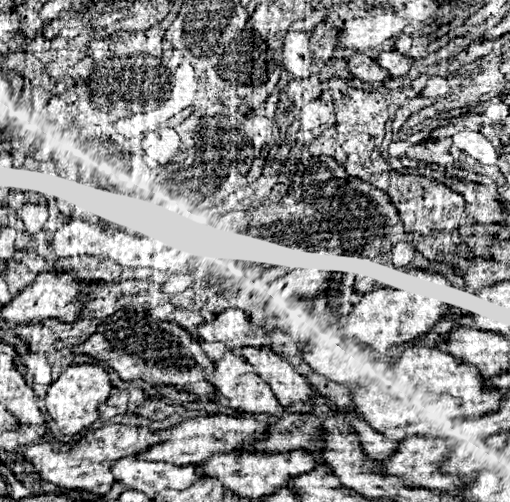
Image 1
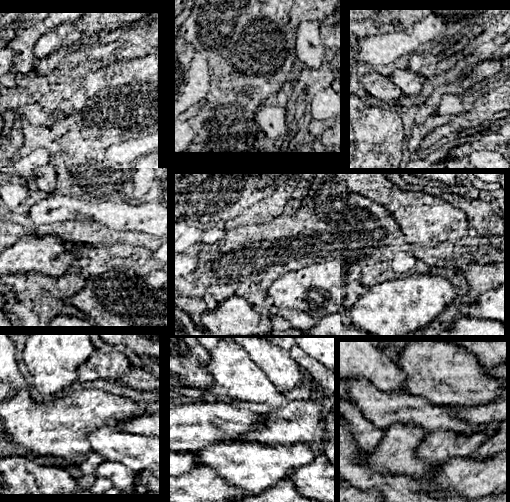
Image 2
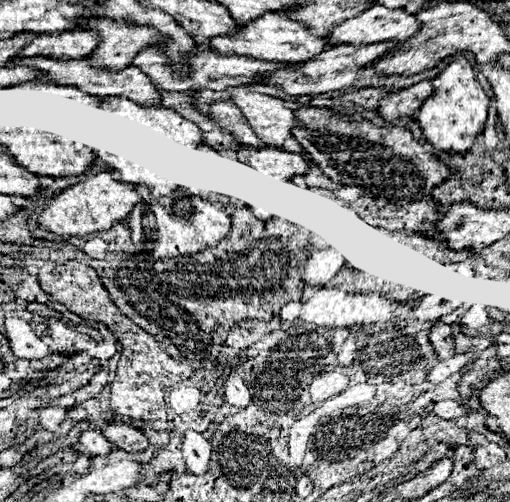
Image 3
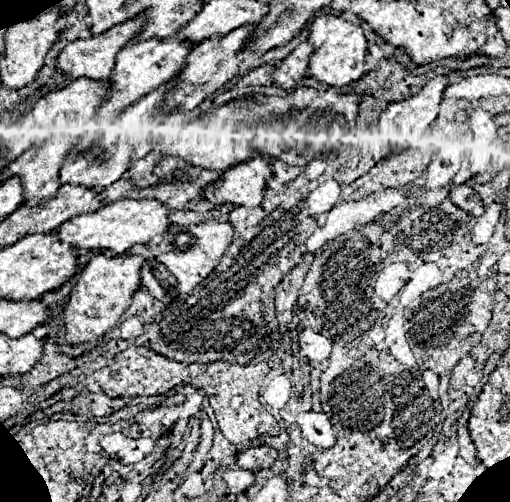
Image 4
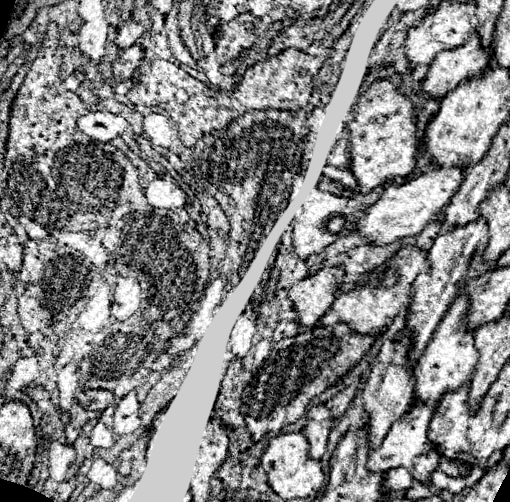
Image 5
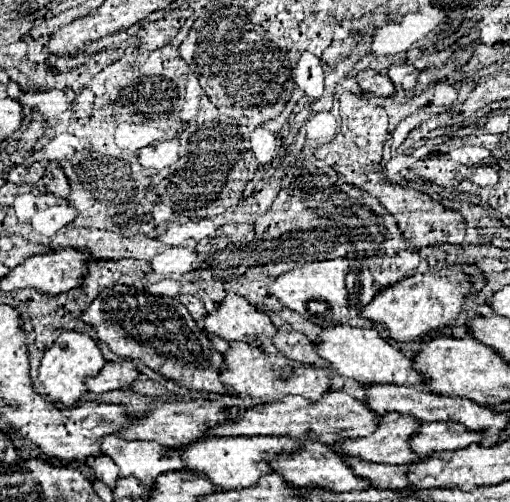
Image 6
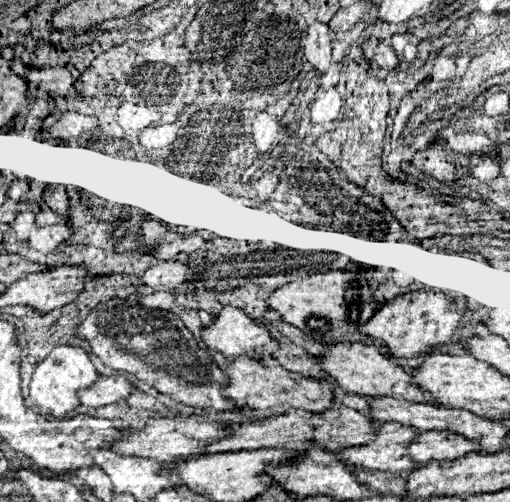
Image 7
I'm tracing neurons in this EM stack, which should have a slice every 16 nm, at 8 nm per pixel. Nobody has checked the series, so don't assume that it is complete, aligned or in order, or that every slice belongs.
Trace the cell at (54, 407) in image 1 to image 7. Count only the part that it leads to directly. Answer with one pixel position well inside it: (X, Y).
(67, 369)

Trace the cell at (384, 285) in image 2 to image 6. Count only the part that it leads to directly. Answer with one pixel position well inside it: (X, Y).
(424, 302)

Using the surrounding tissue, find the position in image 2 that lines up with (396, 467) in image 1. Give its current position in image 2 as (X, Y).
(384, 456)

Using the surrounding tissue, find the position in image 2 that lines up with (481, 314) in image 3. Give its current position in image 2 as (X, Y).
(7, 198)

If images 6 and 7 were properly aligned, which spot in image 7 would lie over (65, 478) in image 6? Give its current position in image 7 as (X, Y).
(57, 490)

